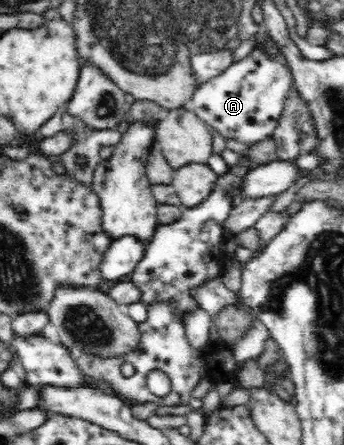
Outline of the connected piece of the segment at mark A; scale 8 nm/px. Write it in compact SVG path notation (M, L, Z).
M253 49L246 58L233 61L222 74L200 85L182 108L195 112L200 120L219 130L227 139L233 138L248 146L273 134L292 86L293 74L284 55L272 59L260 49Z

